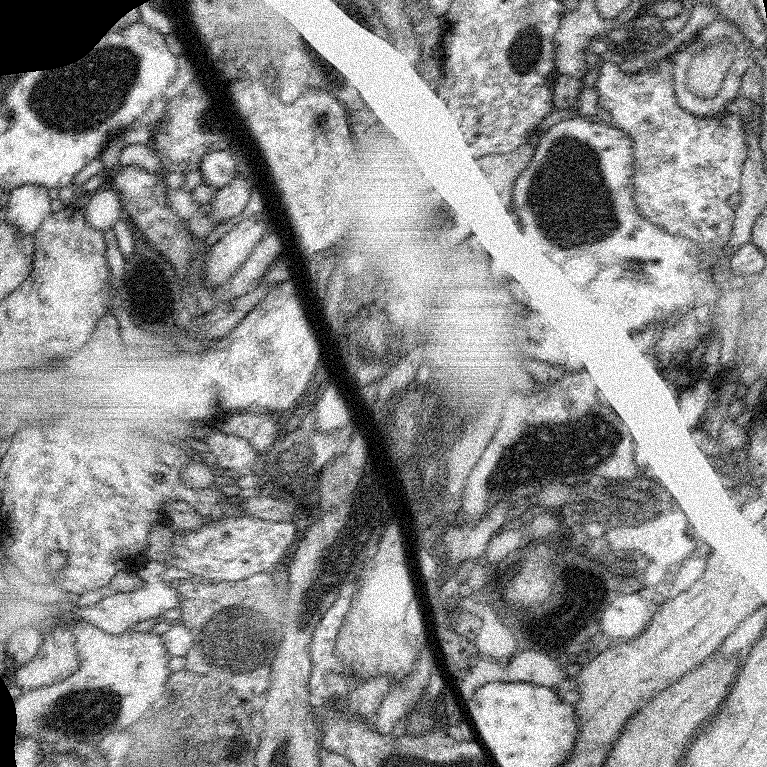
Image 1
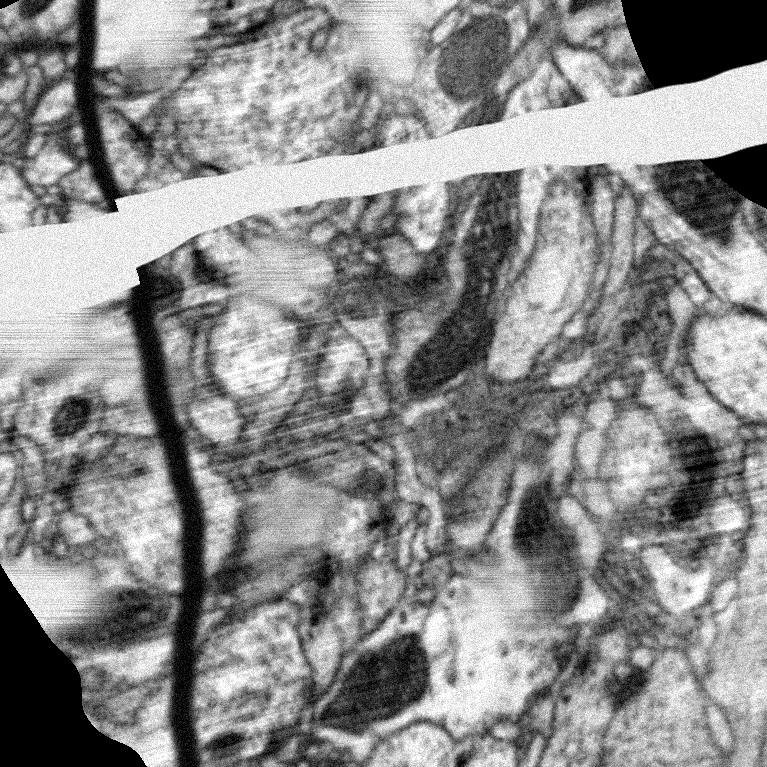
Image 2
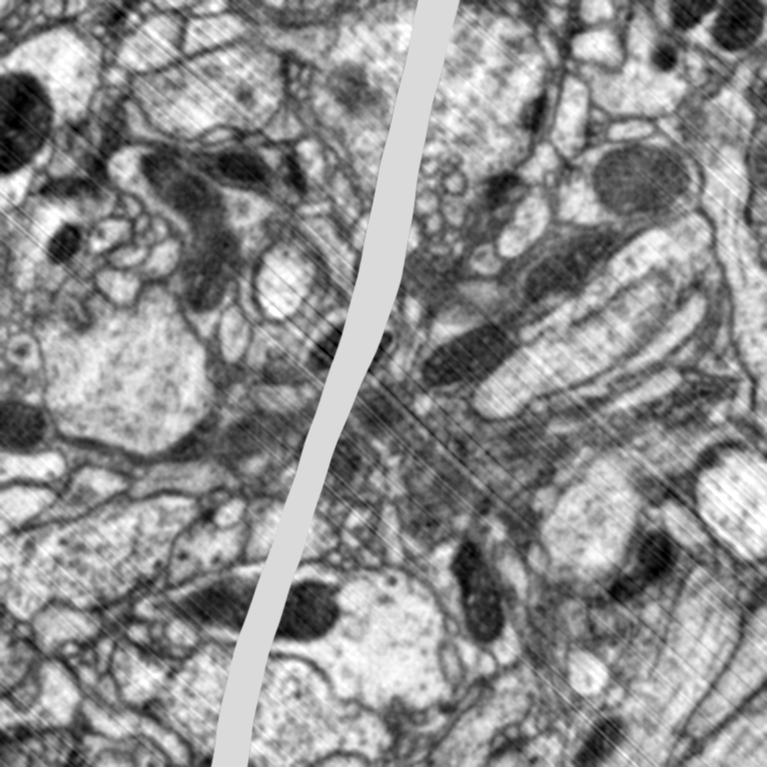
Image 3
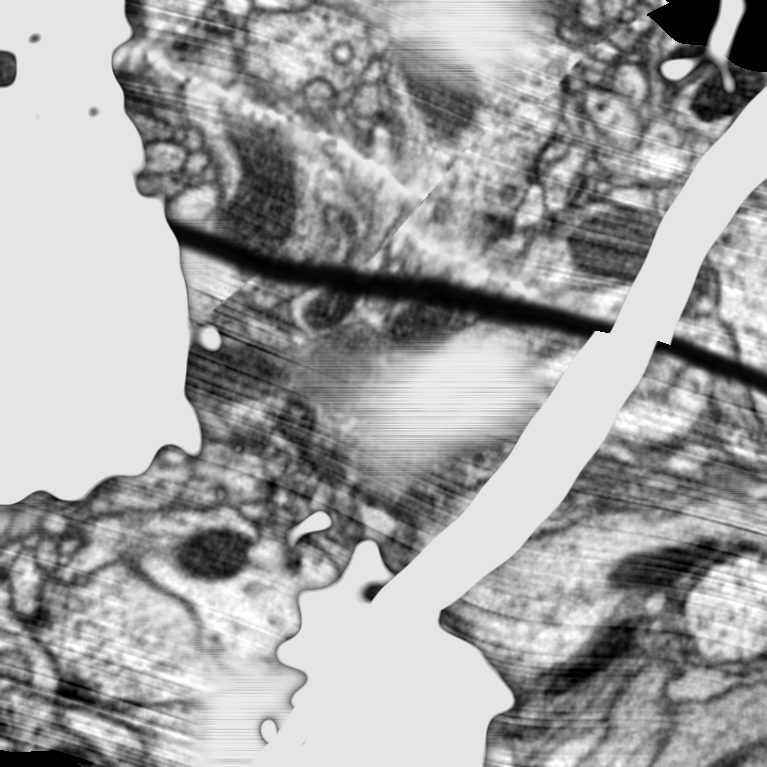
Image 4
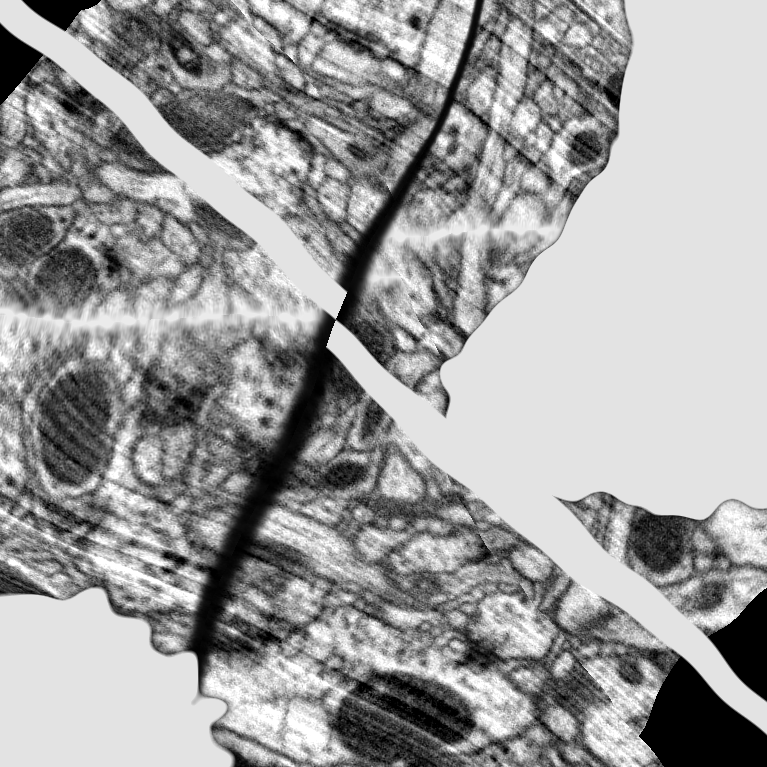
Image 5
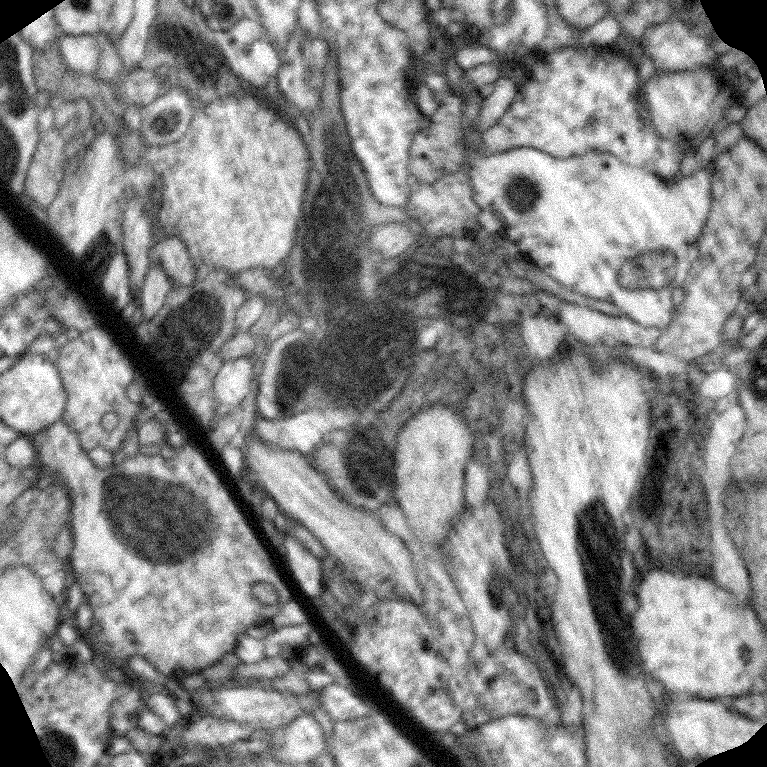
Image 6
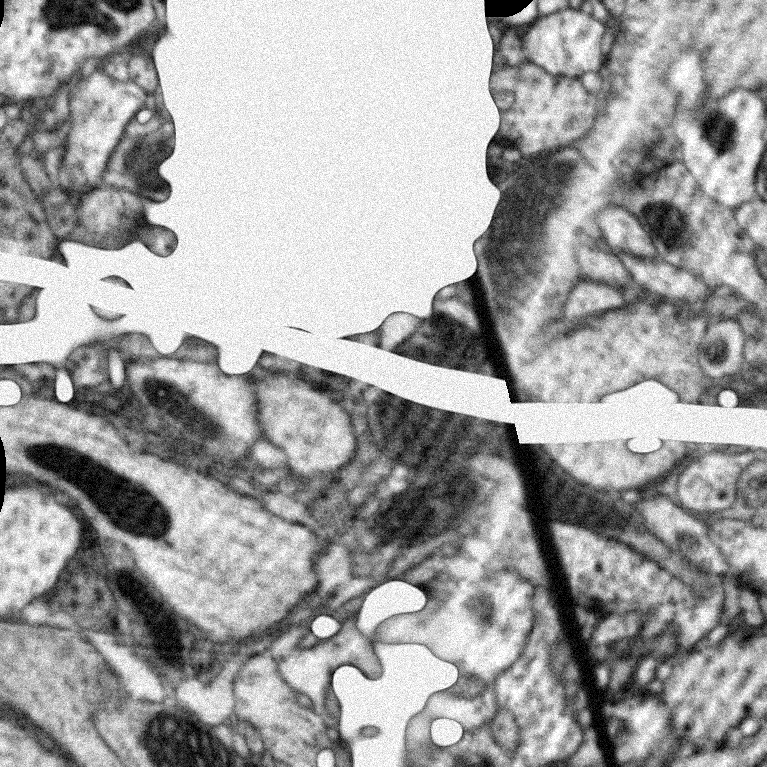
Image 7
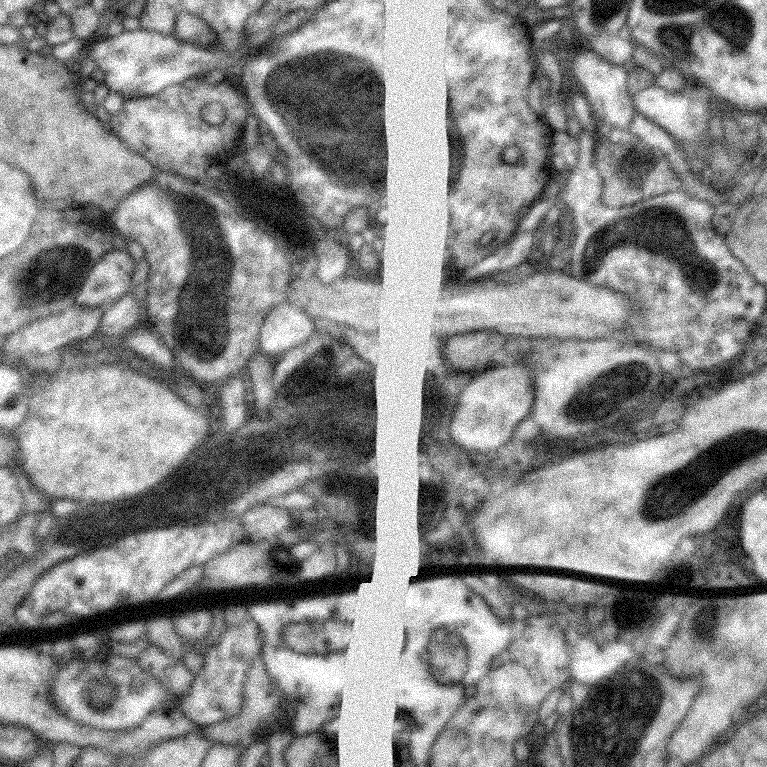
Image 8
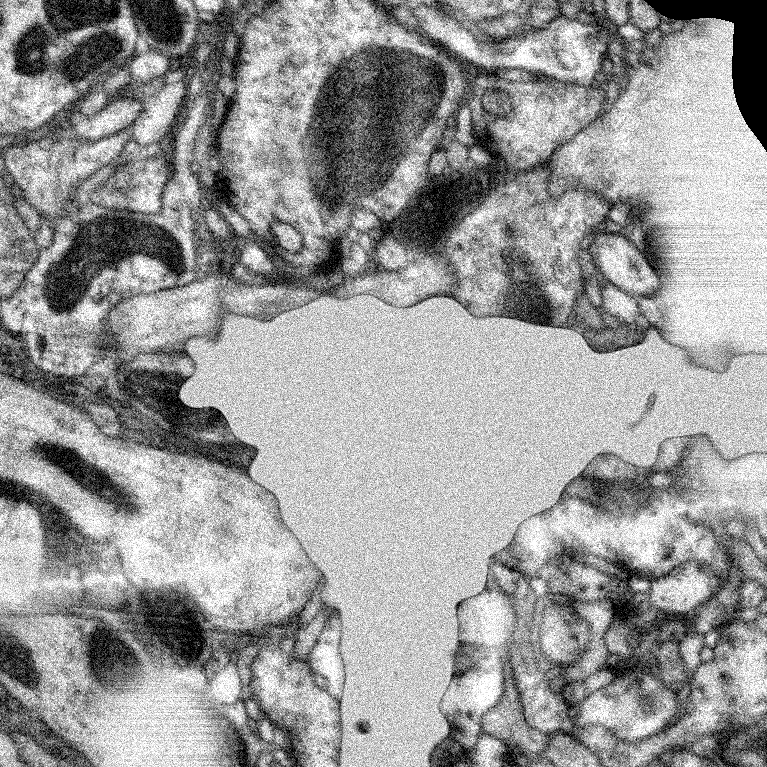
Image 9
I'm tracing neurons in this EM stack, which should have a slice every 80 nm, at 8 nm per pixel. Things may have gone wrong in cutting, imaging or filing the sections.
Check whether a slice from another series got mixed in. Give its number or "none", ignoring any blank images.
5

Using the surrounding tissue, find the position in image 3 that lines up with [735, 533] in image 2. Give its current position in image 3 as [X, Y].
[651, 634]

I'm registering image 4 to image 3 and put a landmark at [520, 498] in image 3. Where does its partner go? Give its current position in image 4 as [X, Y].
[433, 509]

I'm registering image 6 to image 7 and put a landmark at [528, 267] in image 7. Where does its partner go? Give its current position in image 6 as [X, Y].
[171, 346]

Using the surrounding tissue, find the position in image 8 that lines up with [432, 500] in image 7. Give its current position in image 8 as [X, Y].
[352, 495]

